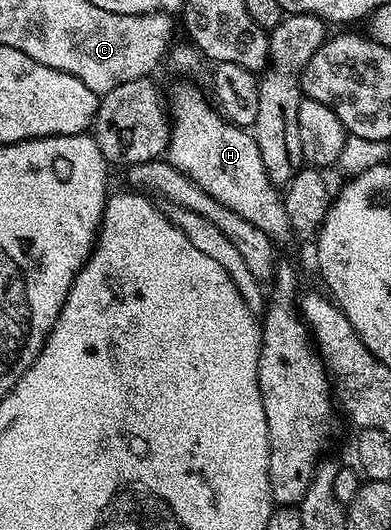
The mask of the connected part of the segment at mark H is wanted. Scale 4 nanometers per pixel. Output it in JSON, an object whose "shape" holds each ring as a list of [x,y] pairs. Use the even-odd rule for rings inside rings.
{"shape":[[[185,86],[174,94],[171,104],[169,102],[169,118],[171,125],[165,153],[169,164],[197,182],[207,194],[217,199],[223,206],[227,206],[234,213],[241,214],[247,222],[252,222],[253,226],[269,234],[276,245],[283,246],[290,239],[294,239],[295,235],[289,226],[289,218],[280,193],[265,174],[260,151],[250,131],[229,123],[193,86]]]}

